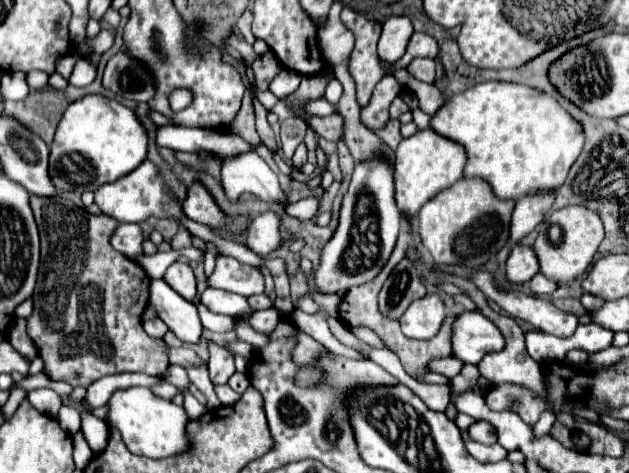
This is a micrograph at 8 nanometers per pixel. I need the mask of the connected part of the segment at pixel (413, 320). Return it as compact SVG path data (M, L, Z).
M438 293L416 299L400 317L404 335L410 339L432 339L446 319L446 307Z

